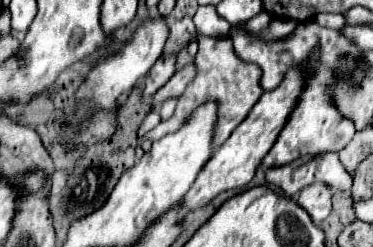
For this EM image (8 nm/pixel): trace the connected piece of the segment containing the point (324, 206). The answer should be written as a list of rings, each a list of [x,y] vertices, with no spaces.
[[[310,184],[298,194],[298,204],[312,216],[314,224],[320,224],[332,210],[332,190],[326,184]]]

